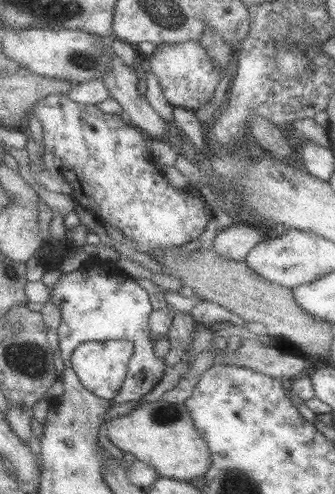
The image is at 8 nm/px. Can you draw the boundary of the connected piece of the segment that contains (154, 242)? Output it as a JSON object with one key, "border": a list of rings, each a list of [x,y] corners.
{"border":[[[56,93],[55,95],[48,95],[46,98],[41,98],[38,103],[35,104],[32,112],[40,120],[43,127],[43,143],[45,144],[46,152],[53,152],[62,160],[61,172],[65,175],[66,180],[73,186],[73,197],[82,207],[96,212],[102,220],[108,222],[110,225],[121,230],[125,238],[133,243],[133,248],[139,252],[153,254],[158,249],[165,249],[166,247],[182,247],[187,242],[192,242],[200,238],[200,235],[210,226],[212,217],[212,208],[206,204],[200,194],[195,193],[192,188],[175,188],[164,177],[162,171],[153,161],[152,152],[150,151],[150,138],[146,133],[138,126],[129,126],[126,122],[120,119],[120,115],[107,114],[102,112],[96,105],[80,104],[75,100],[72,100],[66,93]]]}

